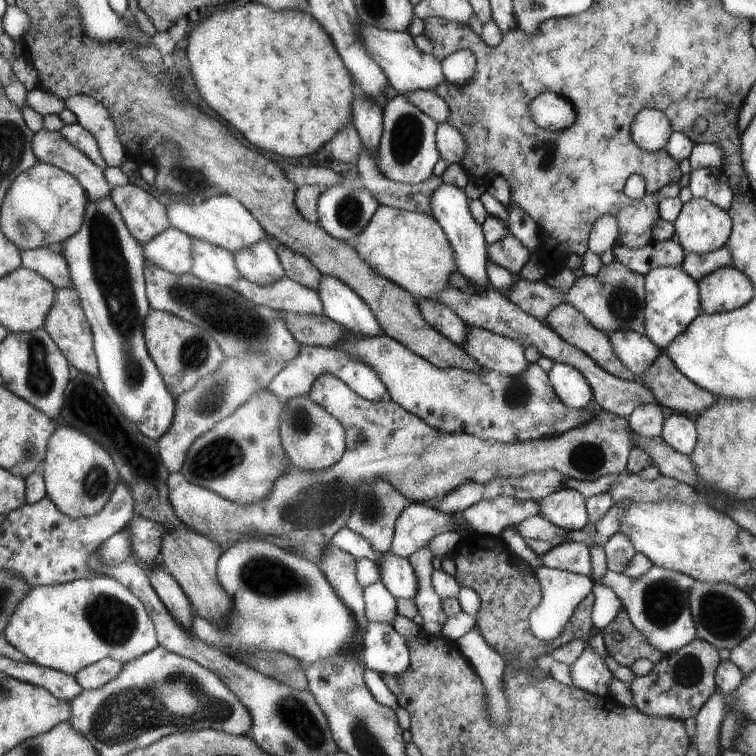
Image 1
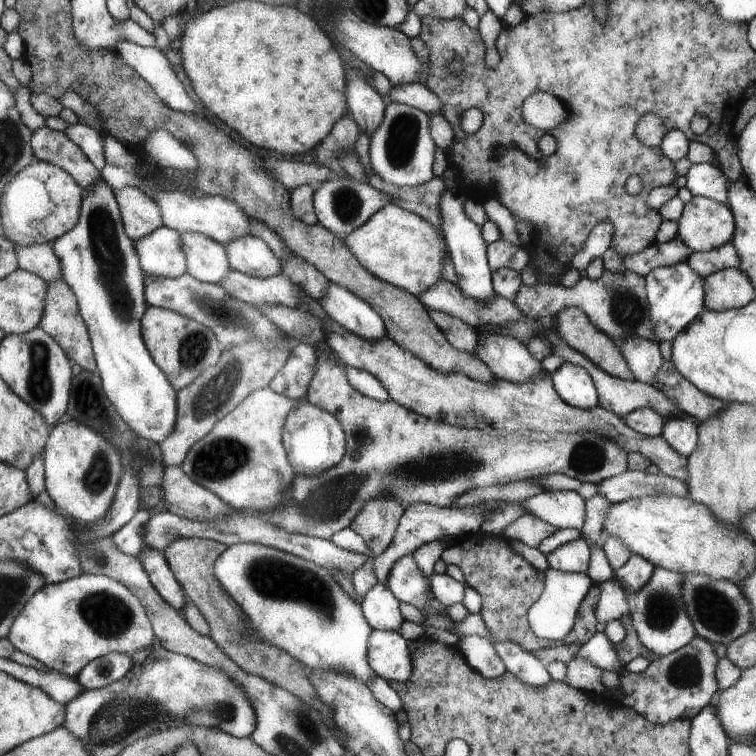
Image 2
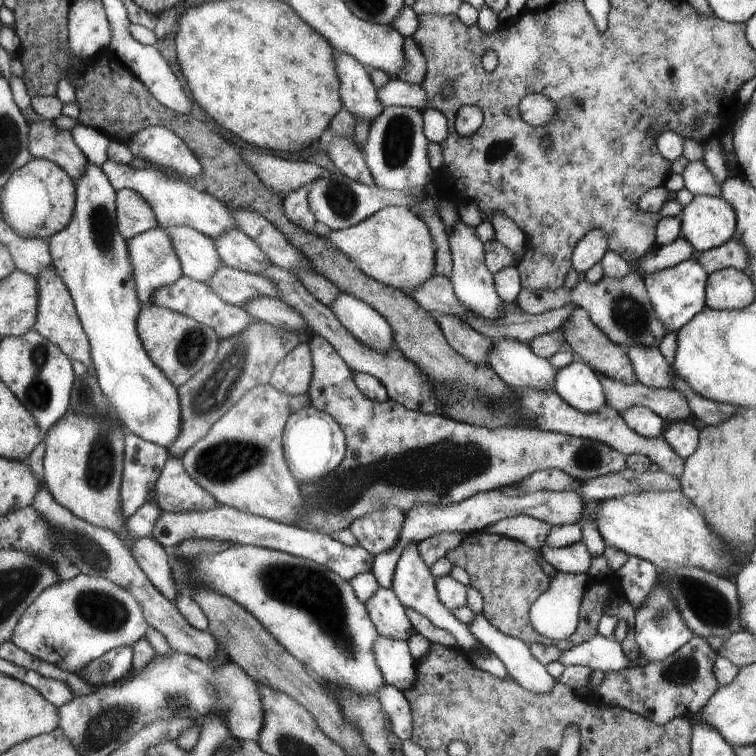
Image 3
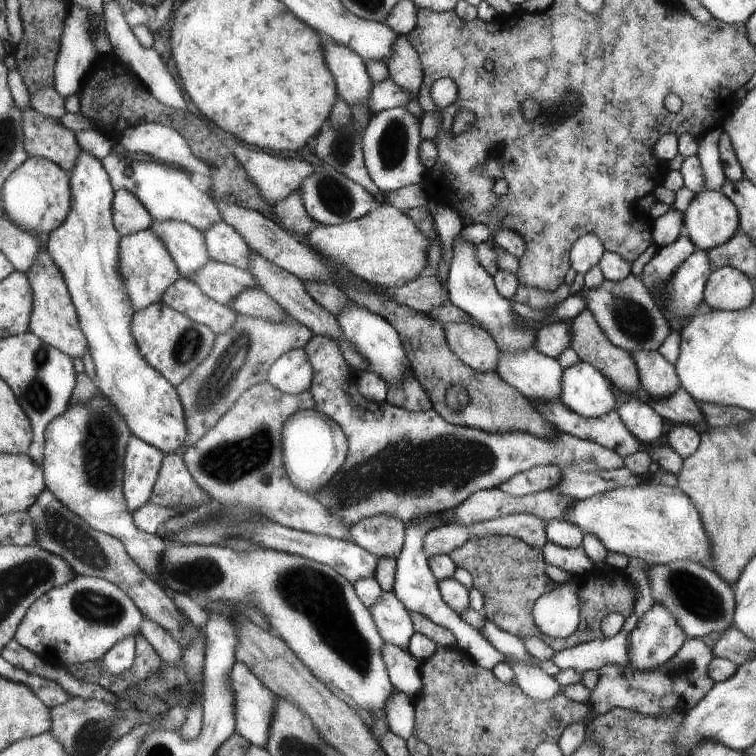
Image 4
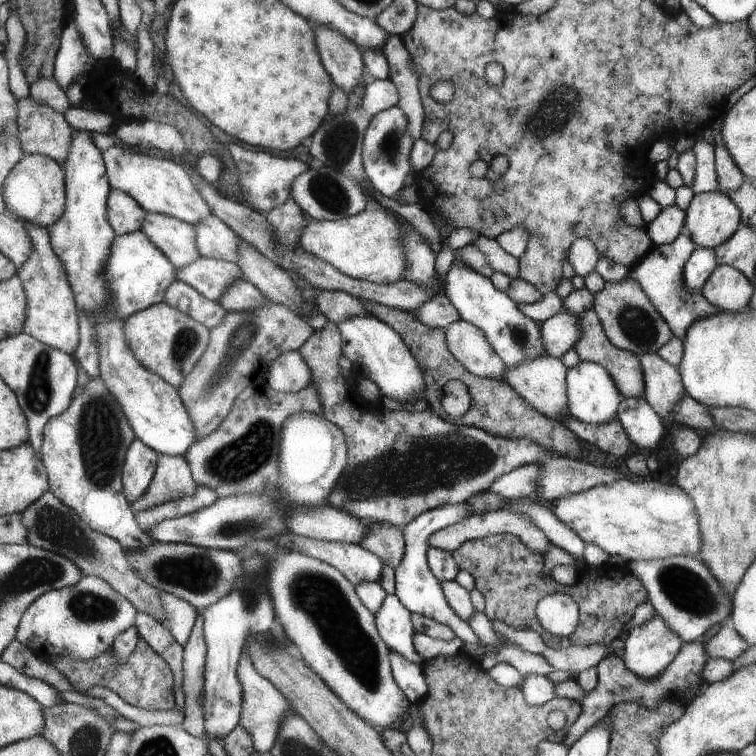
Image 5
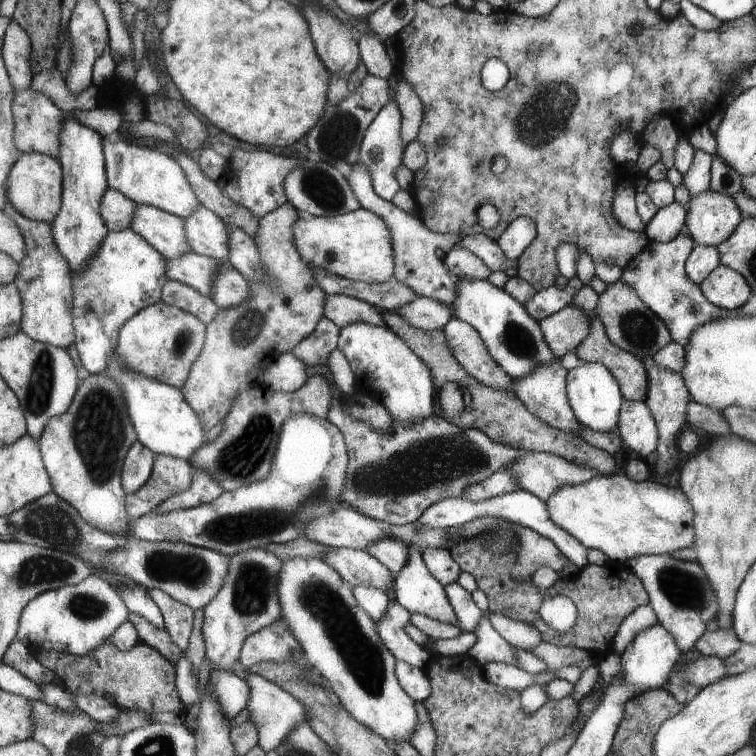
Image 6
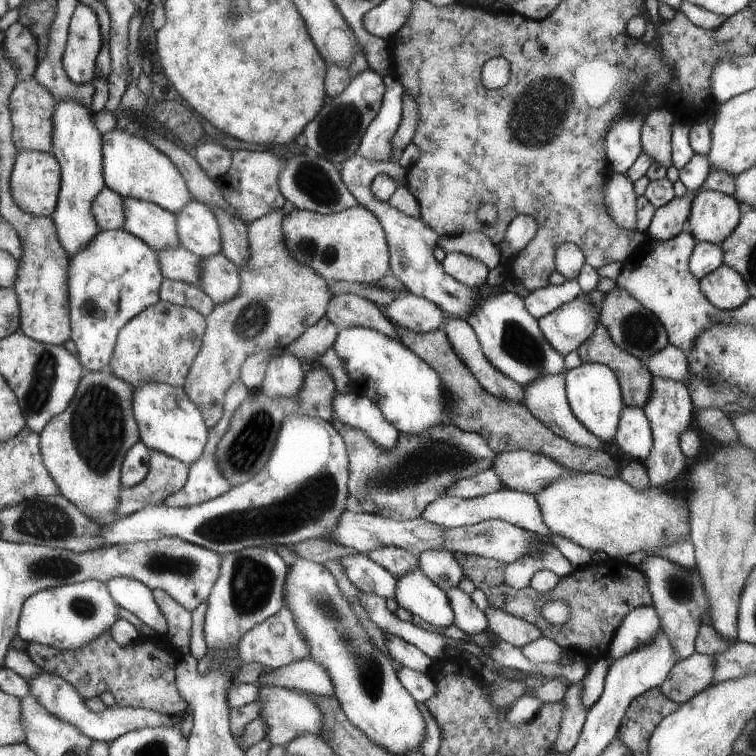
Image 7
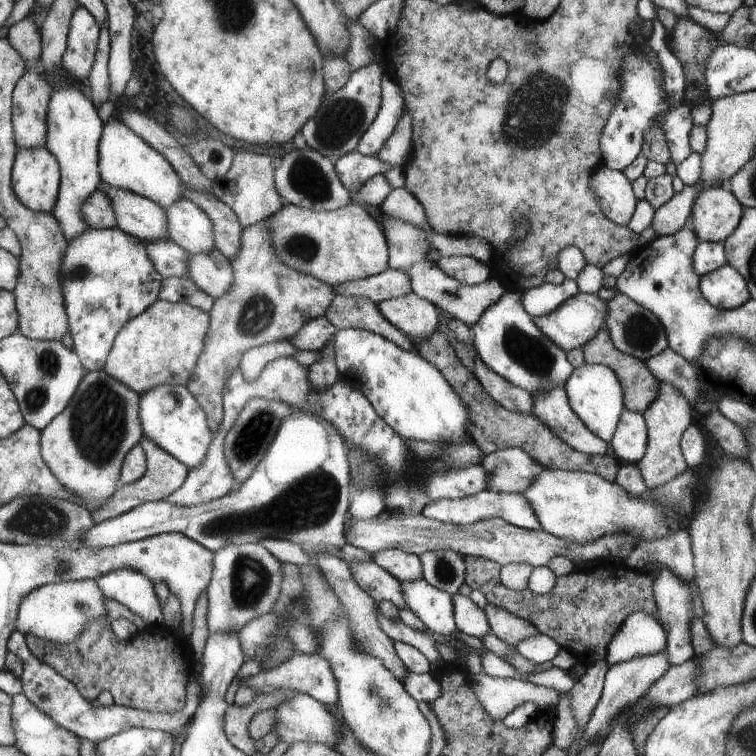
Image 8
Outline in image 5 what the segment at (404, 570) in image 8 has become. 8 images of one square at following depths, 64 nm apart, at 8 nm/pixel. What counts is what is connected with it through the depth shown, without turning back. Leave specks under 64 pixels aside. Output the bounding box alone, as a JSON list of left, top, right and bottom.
[360,521,404,570]

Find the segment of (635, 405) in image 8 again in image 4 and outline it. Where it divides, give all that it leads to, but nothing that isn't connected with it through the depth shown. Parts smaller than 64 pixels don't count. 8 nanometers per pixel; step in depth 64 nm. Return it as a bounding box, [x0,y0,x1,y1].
[569,310,640,397]

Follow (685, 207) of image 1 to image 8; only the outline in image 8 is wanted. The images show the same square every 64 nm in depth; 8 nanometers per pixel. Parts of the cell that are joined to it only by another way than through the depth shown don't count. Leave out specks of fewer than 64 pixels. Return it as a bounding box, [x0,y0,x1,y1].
[689,187,744,242]

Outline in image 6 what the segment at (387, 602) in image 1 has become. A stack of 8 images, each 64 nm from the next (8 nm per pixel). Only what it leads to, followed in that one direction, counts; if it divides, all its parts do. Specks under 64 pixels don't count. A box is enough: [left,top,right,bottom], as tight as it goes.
[376,599,431,670]

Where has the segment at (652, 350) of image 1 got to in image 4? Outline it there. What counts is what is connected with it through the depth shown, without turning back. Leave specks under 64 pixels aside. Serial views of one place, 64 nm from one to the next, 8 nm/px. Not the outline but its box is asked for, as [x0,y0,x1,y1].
[632,352,680,400]

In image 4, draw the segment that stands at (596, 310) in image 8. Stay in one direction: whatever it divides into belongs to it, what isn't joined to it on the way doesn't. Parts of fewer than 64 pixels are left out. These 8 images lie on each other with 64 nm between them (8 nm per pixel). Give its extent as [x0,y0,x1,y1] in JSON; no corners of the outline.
[533,320,573,358]

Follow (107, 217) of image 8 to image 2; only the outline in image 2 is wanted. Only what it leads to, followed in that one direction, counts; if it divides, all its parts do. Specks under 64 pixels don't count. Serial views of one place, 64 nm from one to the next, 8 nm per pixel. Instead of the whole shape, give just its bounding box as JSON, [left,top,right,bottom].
[116,185,164,241]

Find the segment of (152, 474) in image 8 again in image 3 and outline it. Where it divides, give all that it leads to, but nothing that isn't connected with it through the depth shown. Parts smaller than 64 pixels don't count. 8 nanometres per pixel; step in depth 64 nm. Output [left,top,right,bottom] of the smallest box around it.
[154,457,219,513]

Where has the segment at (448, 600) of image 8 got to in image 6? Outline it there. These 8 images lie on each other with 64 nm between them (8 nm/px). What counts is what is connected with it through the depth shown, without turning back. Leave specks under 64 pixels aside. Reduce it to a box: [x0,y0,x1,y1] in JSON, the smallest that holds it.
[392,548,459,628]

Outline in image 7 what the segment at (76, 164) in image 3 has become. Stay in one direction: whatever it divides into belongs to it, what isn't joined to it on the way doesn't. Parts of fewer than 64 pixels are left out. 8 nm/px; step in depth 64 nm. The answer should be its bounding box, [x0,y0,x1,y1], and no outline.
[11,79,57,153]

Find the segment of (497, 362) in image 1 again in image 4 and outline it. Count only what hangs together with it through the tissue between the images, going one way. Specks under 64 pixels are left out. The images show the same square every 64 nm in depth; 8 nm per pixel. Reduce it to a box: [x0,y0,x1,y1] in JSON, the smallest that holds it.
[496,348,564,404]

